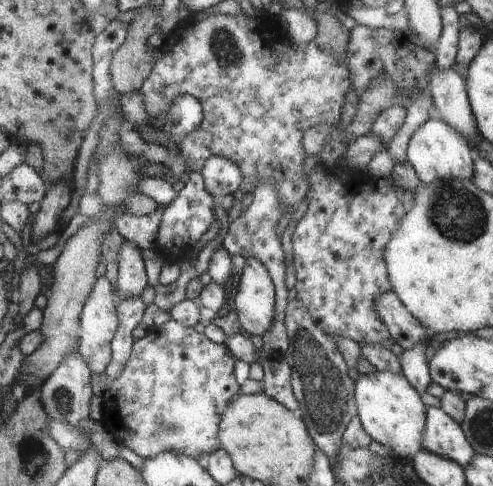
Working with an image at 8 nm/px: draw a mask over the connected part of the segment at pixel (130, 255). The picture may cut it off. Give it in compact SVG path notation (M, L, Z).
M124 241L118 254L118 277L116 292L121 300L138 298L144 292L147 284L144 260L141 249L130 241Z

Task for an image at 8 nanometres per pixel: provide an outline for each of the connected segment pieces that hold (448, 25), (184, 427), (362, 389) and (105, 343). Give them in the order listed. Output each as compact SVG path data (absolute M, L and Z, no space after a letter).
M452 6L441 8L443 29L438 46L434 50L436 70L450 70L450 68L453 68L459 38L459 16Z
M172 319L153 326L143 338L135 339L122 374L109 382L102 396L105 416L100 420L100 429L109 432L118 446L130 448L144 460L162 452L180 452L194 460L212 454L222 449L218 440L222 412L241 392L234 374L236 361L225 344L213 343L194 327L182 326Z
M391 371L372 372L372 374L360 375L355 382L354 400L356 402L357 415L360 418L366 434L370 436L373 444L386 446L391 450L391 455L402 460L412 460L417 452L423 449L422 438L424 438L424 430L426 430L426 408L420 399L420 395L410 382L404 378L404 375L394 374Z
M106 277L96 281L84 308L84 334L80 334L80 356L92 374L102 374L110 362L110 340L119 328L112 286Z

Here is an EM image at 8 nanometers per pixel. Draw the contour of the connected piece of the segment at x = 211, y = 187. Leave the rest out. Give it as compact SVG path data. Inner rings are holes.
M222 156L208 158L201 173L206 190L214 198L234 194L242 184L240 168Z

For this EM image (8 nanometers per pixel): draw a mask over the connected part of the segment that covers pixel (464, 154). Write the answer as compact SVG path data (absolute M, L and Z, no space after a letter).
M430 119L424 122L410 138L407 146L406 161L418 176L421 185L432 184L436 180L473 180L475 152L468 146L464 136L460 136L444 120Z

